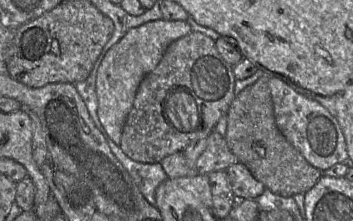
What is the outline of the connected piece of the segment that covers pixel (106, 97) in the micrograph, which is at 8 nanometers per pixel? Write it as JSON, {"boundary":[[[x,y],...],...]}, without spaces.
{"boundary":[[[155,20],[131,29],[105,54],[97,70],[97,115],[110,139],[119,145],[122,131],[144,77],[158,65],[167,47],[191,33],[187,21]]]}

